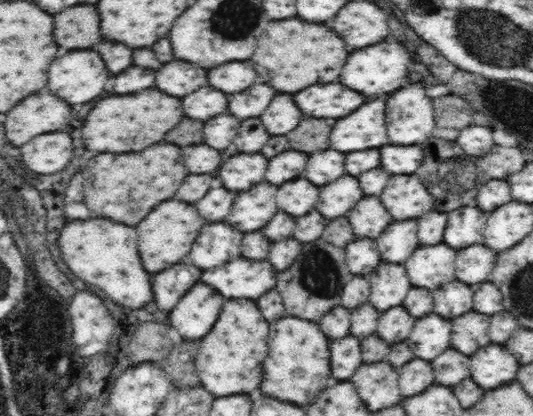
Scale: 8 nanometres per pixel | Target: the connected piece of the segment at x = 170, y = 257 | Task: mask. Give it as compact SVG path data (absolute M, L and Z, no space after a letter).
M166 201L160 203L160 207L156 207L138 227L138 245L140 245L140 255L142 255L142 263L146 271L162 271L178 261L182 261L182 257L186 257L190 253L190 247L194 243L194 239L200 233L200 227L206 221L200 217L200 213L196 211L196 207L182 203L182 201Z

